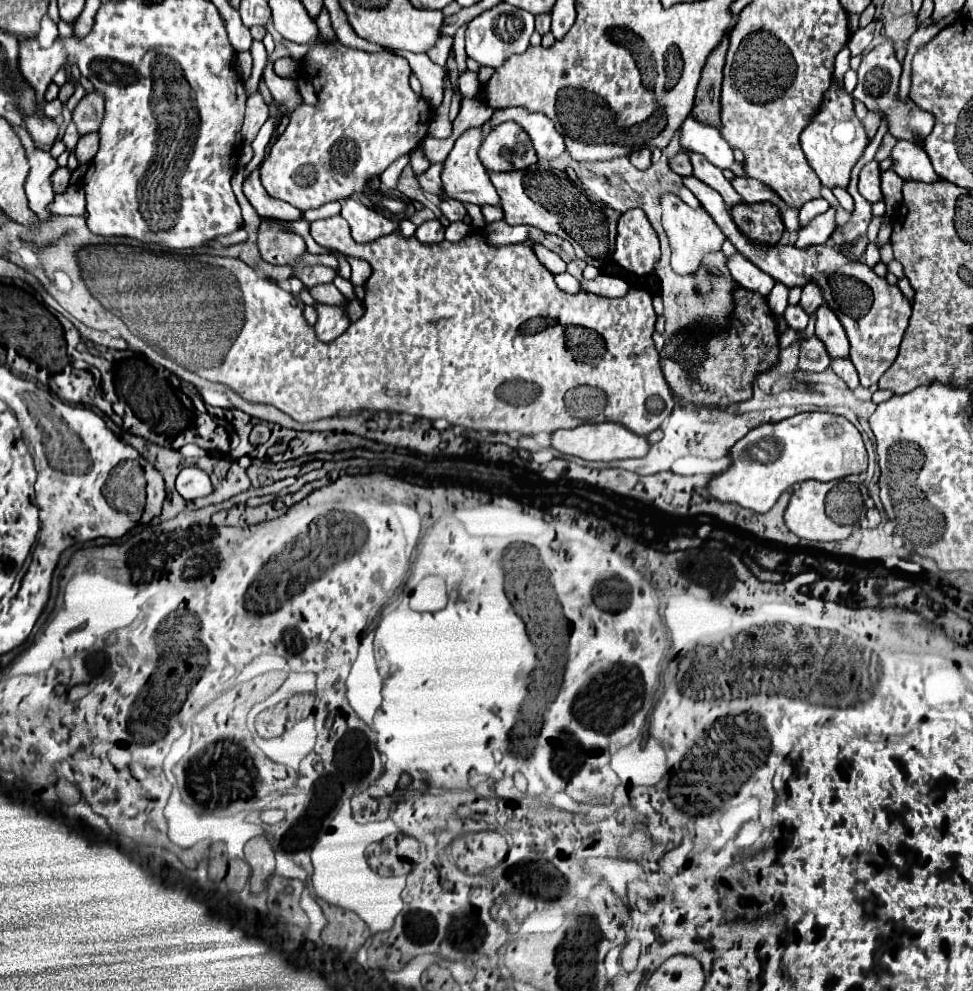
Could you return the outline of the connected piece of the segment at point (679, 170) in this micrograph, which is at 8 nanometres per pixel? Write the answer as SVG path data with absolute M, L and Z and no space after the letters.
M685 151L677 153L677 155L671 157L667 163L669 163L671 171L675 171L675 173L681 175L681 177L687 177L687 173L693 173L693 167L691 167L691 163L689 163L689 155L687 155Z

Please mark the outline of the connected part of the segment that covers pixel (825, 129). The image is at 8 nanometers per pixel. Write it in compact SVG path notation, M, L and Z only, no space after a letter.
M835 79L831 83L829 91L825 93L825 99L823 99L817 115L803 129L799 141L801 141L801 149L803 149L809 165L821 179L821 185L825 185L829 189L849 185L851 169L863 155L869 141L865 137L865 129L863 129L861 121L853 113L853 97Z

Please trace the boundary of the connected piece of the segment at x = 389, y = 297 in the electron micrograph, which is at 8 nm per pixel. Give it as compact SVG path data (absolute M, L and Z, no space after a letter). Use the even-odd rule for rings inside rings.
M341 215L313 221L311 237L321 247L365 259L373 267L373 273L365 283L365 315L329 343L317 339L315 329L303 317L303 303L295 299L293 293L283 291L271 279L257 277L255 269L249 269L243 261L233 257L163 257L153 255L151 251L133 249L133 255L121 263L121 275L117 275L121 283L117 283L113 291L103 291L101 295L105 295L105 299L99 299L99 303L121 317L135 337L143 339L159 355L165 355L165 351L173 347L173 339L177 339L177 331L173 331L173 327L181 327L193 311L205 311L205 307L209 307L209 271L217 267L217 271L231 273L243 293L245 321L233 343L225 343L221 363L217 363L217 367L197 367L197 375L231 387L247 401L273 405L299 423L337 417L341 411L359 413L369 409L411 413L429 421L447 419L451 425L459 425L463 429L491 433L535 435L601 421L619 423L637 435L649 435L659 429L663 419L671 413L675 401L661 373L659 353L655 351L651 339L657 319L651 293L631 287L627 295L619 299L599 297L593 293L569 295L555 285L553 275L539 263L529 245L519 243L491 247L485 243L481 233L483 231L473 231L461 243L441 241L437 245L423 245L417 243L415 237L405 239L399 231L395 231L373 243L361 245L353 241L347 221ZM507 383L521 389L507 391ZM581 385L601 389L605 401L601 401L601 407L593 403L593 409L571 415L563 397L569 389ZM387 391L409 393L403 397L387 395ZM653 395L665 401L665 409L661 413L647 411L647 399ZM511 401L525 403L517 405Z

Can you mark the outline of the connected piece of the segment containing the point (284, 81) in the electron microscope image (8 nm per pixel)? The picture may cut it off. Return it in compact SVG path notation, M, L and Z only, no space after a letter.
M267 63L263 70L265 84L274 98L289 110L294 110L303 99L298 90L298 80L293 78L282 78L275 74L273 65Z

